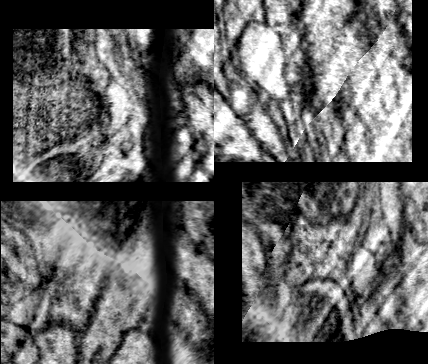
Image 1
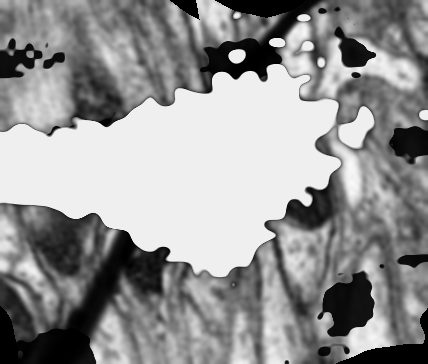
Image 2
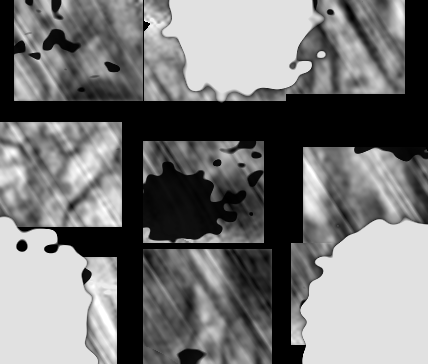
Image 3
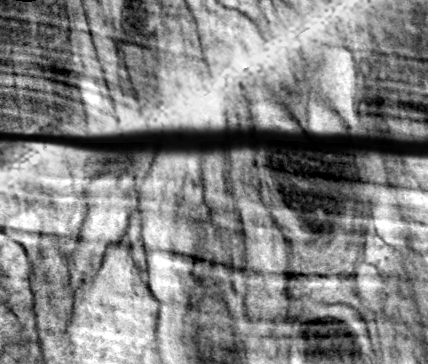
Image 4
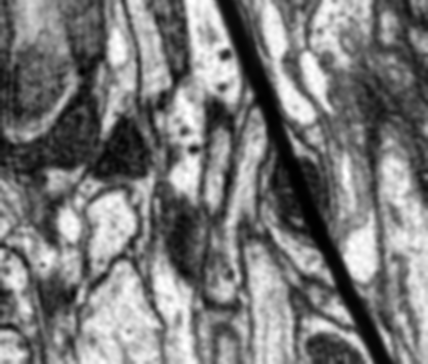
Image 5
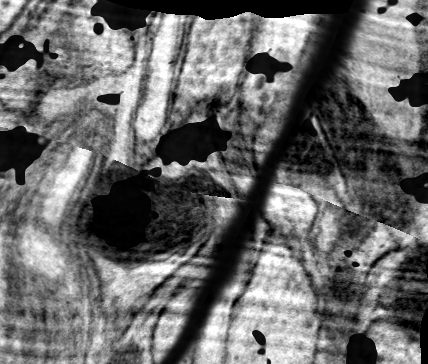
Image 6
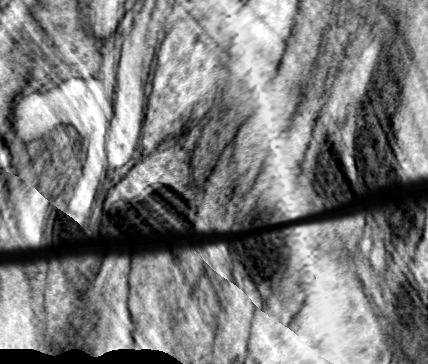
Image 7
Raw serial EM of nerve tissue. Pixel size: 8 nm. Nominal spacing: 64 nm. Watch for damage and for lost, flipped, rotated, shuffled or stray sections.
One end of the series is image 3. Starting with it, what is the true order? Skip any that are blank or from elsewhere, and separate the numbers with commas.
3, 1, 4, 5, 6, 7, 2

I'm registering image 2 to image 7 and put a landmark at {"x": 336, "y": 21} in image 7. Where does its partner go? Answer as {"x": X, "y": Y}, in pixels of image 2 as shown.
{"x": 150, "y": 31}

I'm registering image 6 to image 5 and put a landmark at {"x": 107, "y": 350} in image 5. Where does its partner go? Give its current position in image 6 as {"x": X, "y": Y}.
{"x": 285, "y": 329}

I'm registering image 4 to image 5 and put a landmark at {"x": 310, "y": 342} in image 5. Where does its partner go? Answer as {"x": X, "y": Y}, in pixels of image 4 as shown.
{"x": 302, "y": 328}

